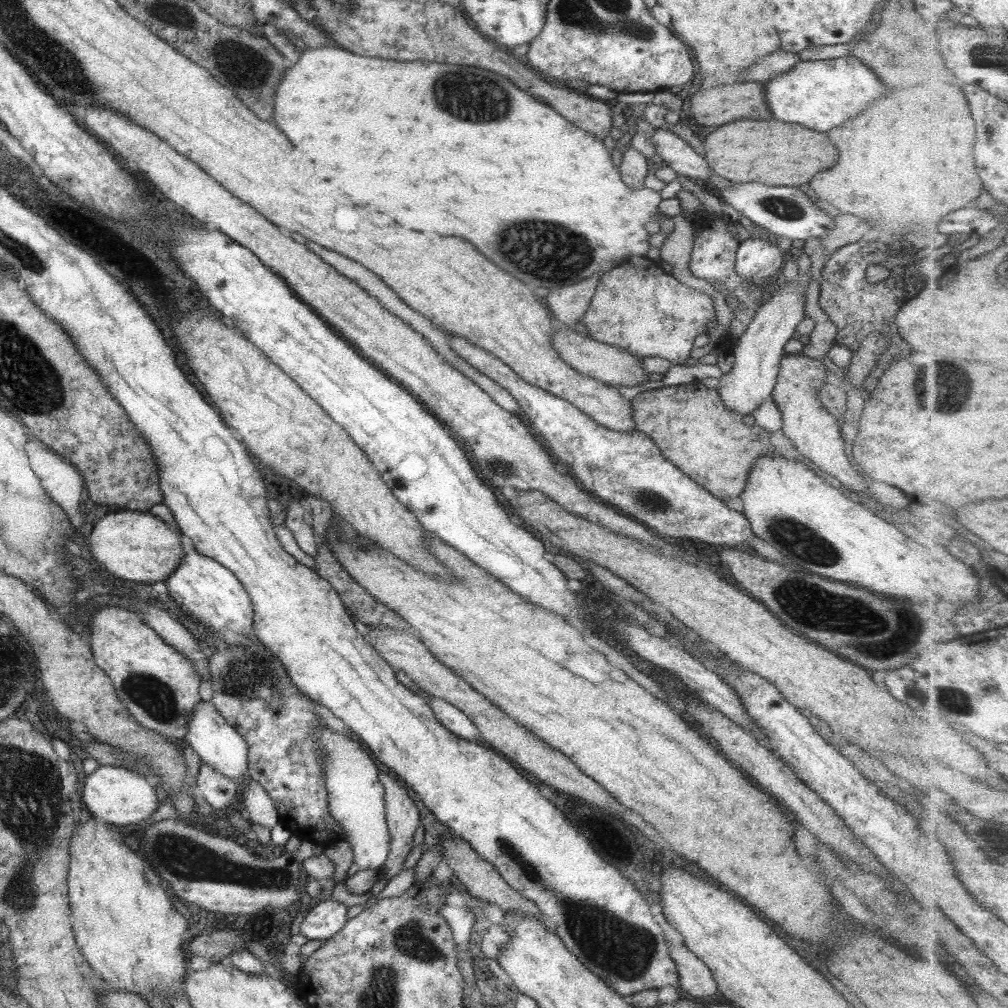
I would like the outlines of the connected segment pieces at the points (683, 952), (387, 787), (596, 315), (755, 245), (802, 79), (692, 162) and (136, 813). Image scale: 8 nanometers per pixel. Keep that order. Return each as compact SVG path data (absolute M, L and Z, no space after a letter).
M671 945L669 954L676 964L680 993L705 1005L712 1001L717 989L709 969L683 945Z
M378 774L384 791L384 816L390 836L390 853L386 855L382 878L391 879L399 874L406 854L411 850L412 834L419 824L419 814L407 792L389 774Z
M632 256L623 260L621 266L605 272L599 278L600 286L595 290L581 322L587 329L588 337L596 342L607 344L637 359L653 356L668 360L671 364L683 364L689 358L693 340L697 334L707 334L707 321L715 321L713 302L706 294L680 284L671 275L663 273L657 261L645 256Z
M748 237L736 248L734 270L741 280L753 284L776 278L783 264L783 251L769 237Z
M849 54L837 60L799 61L789 72L783 72L764 83L769 110L781 122L801 124L805 128L827 132L845 120L859 116L869 102L885 92L885 86L859 59Z
M655 129L650 142L661 160L667 162L671 170L687 179L707 180L713 172L704 157L695 153L685 141L667 129Z
M98 766L94 772L86 776L81 794L85 812L91 813L105 824L116 827L139 824L147 820L159 806L153 784L129 768Z

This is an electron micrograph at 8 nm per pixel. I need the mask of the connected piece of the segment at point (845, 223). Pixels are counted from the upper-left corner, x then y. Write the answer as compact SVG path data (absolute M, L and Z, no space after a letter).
M849 214L836 215L832 222L832 231L819 237L821 248L828 252L828 256L843 245L859 241L862 234L872 225L868 219L866 221Z

